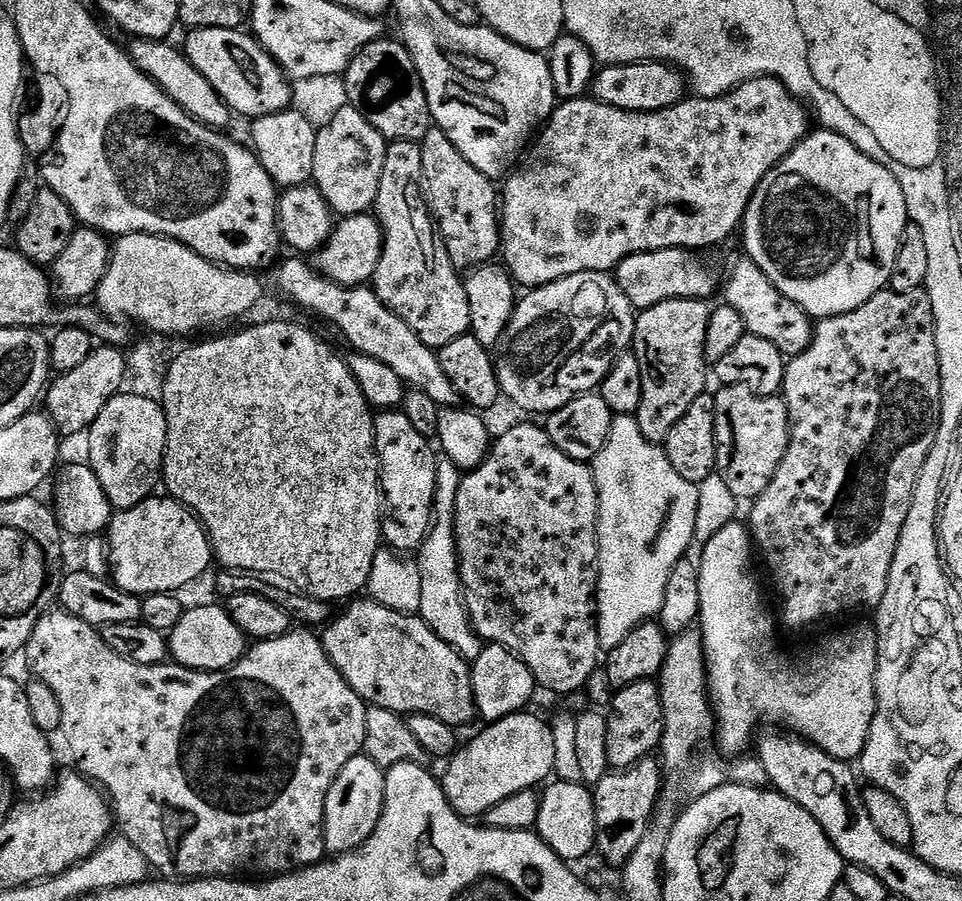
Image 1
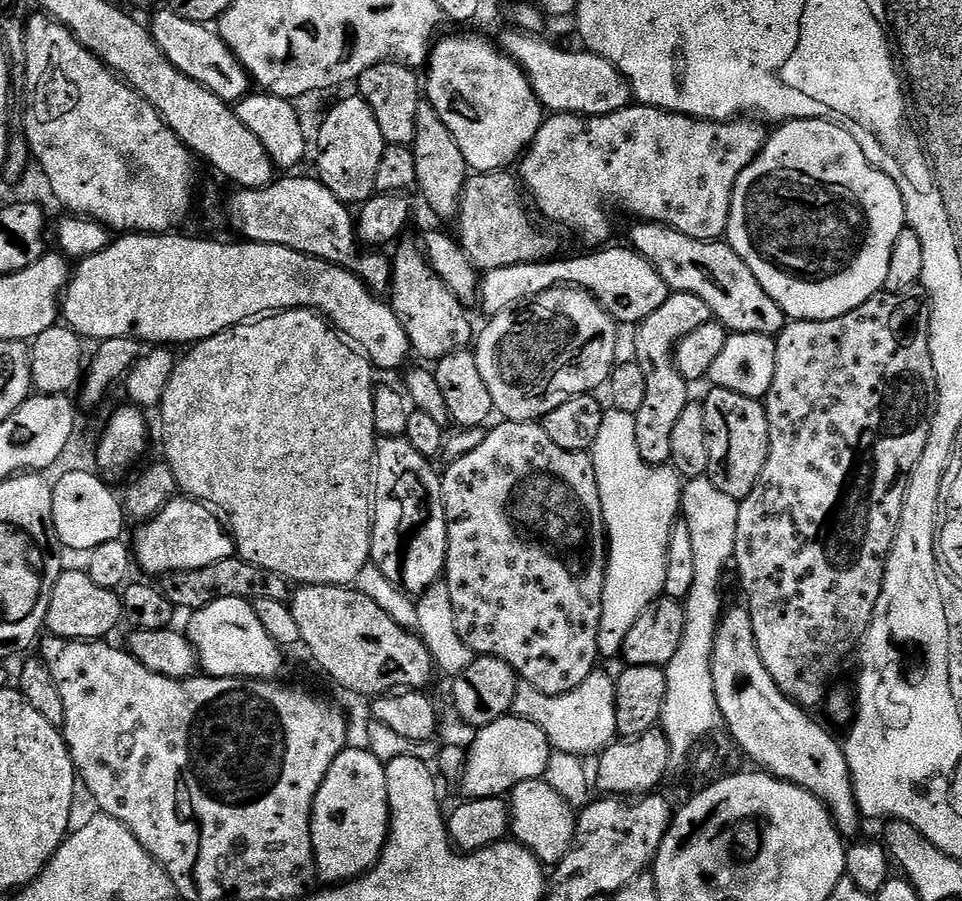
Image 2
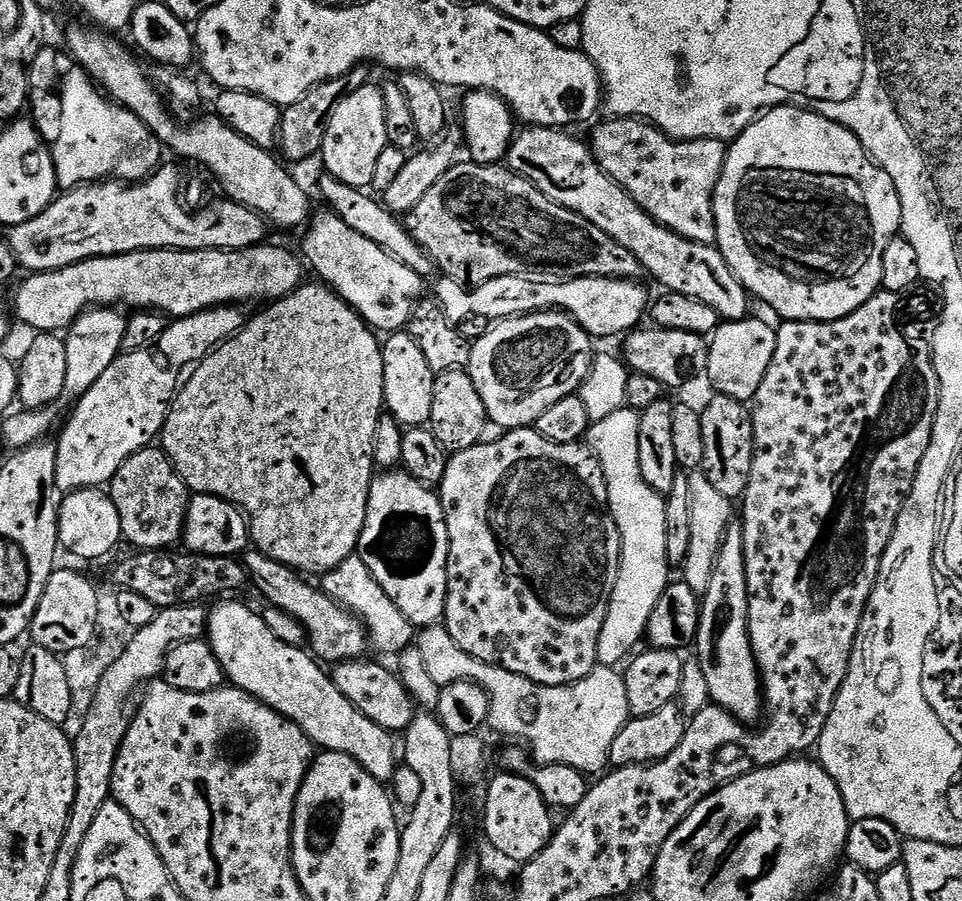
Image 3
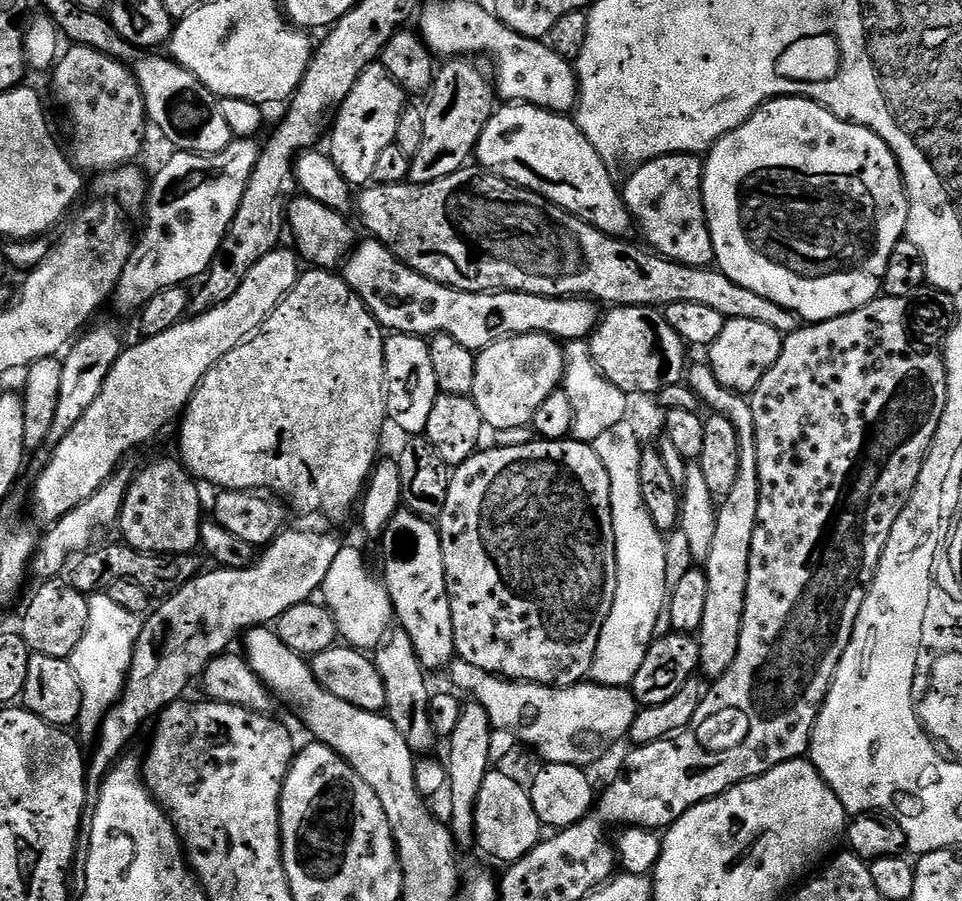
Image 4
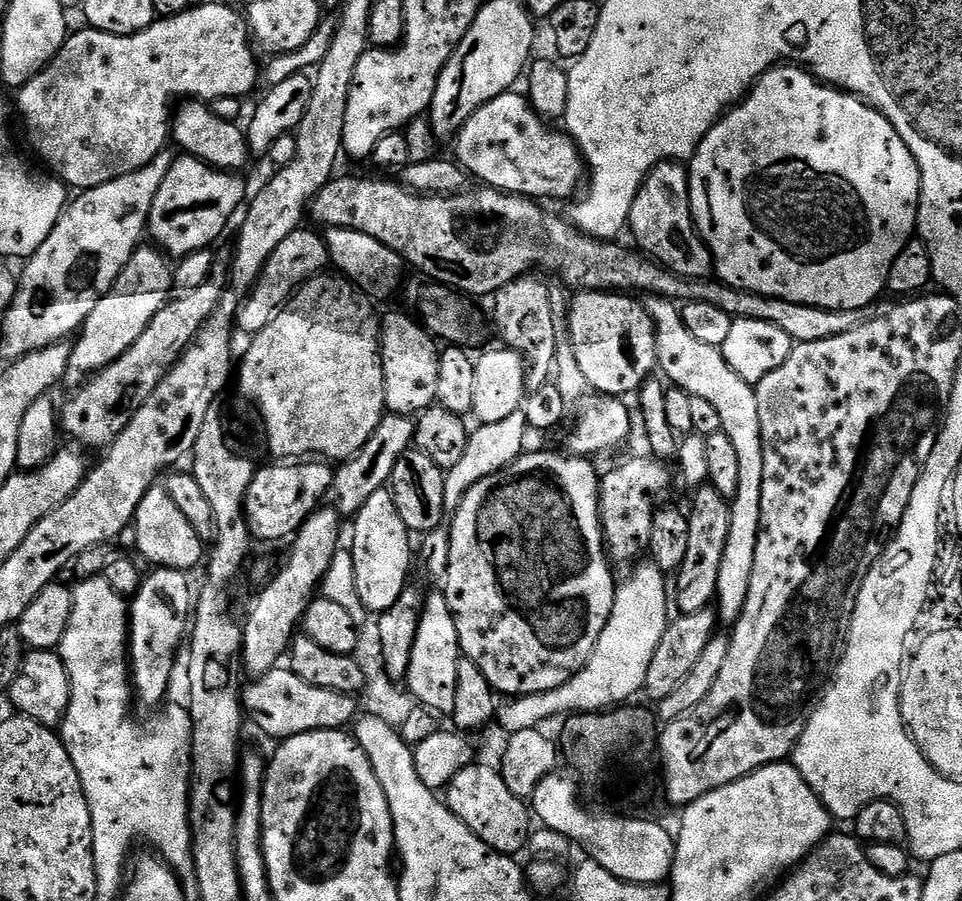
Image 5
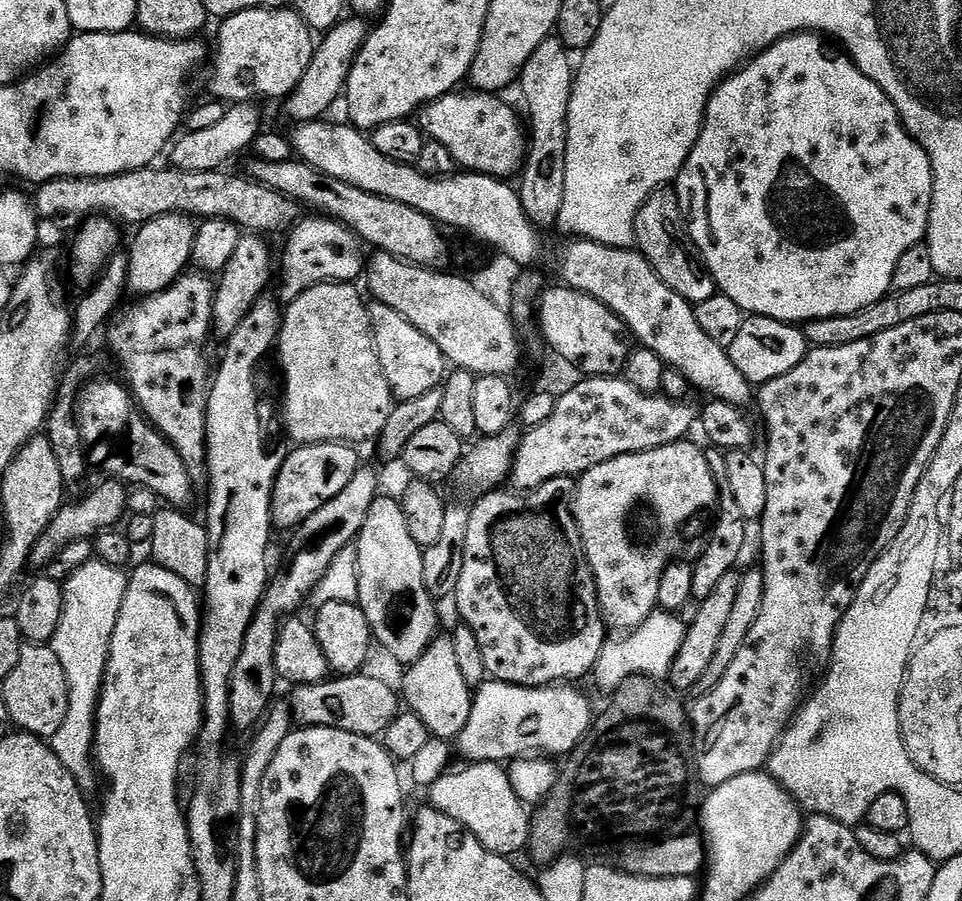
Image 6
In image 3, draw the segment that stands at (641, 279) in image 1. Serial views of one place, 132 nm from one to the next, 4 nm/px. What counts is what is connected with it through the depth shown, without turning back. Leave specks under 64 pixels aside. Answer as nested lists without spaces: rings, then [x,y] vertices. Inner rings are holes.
[[[531,275],[503,276],[485,284],[473,287],[471,291],[462,290],[461,285],[444,278],[439,282],[438,303],[449,317],[481,316],[487,322],[508,320],[511,316],[529,316],[531,312],[559,310],[567,312],[573,320],[586,330],[589,336],[620,336],[633,331],[645,319],[650,308],[650,295],[643,283],[634,280],[616,280],[613,276],[574,276],[571,278],[552,278],[547,284]]]

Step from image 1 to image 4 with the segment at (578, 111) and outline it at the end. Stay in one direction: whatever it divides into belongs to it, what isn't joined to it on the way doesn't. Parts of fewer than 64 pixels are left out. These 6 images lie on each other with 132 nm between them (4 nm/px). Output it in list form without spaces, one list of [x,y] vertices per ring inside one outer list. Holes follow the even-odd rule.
[[[696,154],[659,156],[645,160],[631,169],[632,177],[622,184],[624,204],[632,213],[632,219],[644,231],[647,247],[673,264],[685,264],[691,268],[707,268],[716,259],[714,242],[710,238],[708,219],[704,209],[704,160]]]

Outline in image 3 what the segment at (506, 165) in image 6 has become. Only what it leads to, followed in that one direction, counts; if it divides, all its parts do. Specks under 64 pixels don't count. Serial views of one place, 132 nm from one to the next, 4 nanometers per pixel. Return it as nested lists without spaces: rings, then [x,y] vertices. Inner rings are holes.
[[[528,126],[524,130],[513,139],[506,157],[507,167],[516,175],[526,178],[546,198],[558,202],[558,206],[566,206],[566,210],[574,210],[574,214],[598,226],[618,246],[626,246],[642,262],[645,273],[661,284],[661,289],[686,294],[698,298],[698,302],[706,302],[706,306],[714,306],[724,322],[742,320],[749,315],[750,293],[732,273],[719,248],[682,238],[646,215],[621,184],[610,179],[607,172],[600,171],[585,141],[583,144],[567,131],[555,128]]]

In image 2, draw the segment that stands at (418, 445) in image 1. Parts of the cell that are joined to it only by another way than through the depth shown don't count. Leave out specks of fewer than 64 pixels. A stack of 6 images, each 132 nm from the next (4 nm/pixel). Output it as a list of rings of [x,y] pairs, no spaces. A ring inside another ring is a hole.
[[[386,436],[376,441],[371,563],[376,564],[386,578],[390,578],[392,585],[413,598],[419,598],[443,577],[444,563],[448,557],[448,523],[440,485],[442,476],[432,469],[432,464],[433,461],[418,454],[418,450],[414,450],[405,437]]]

